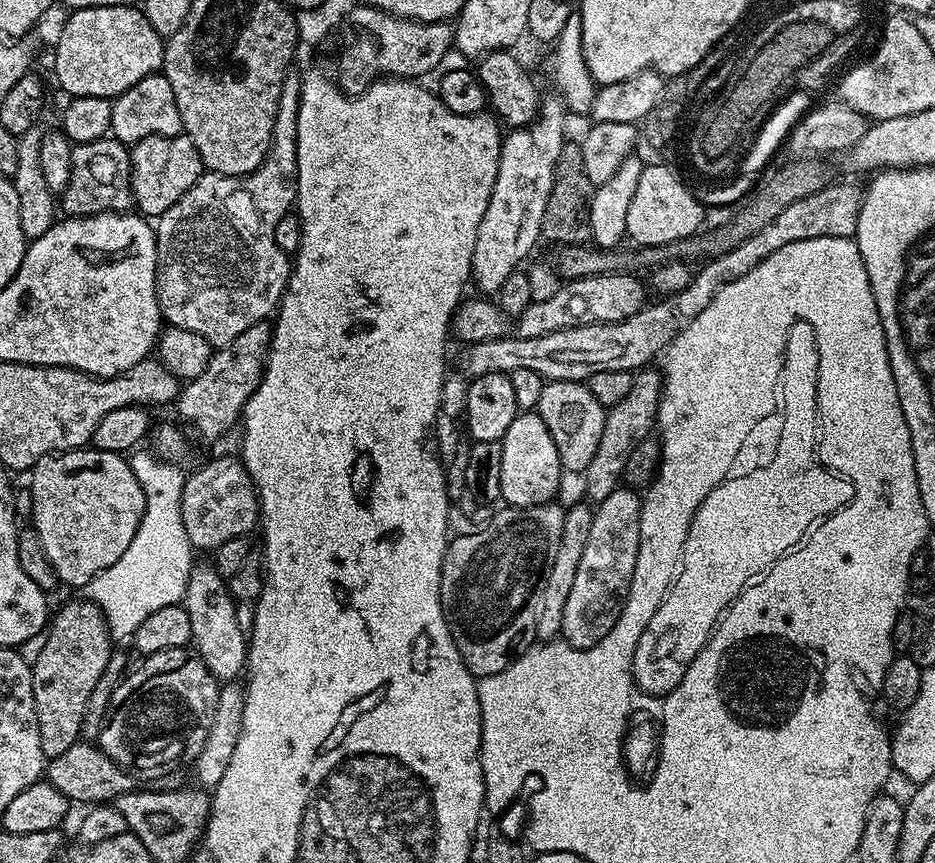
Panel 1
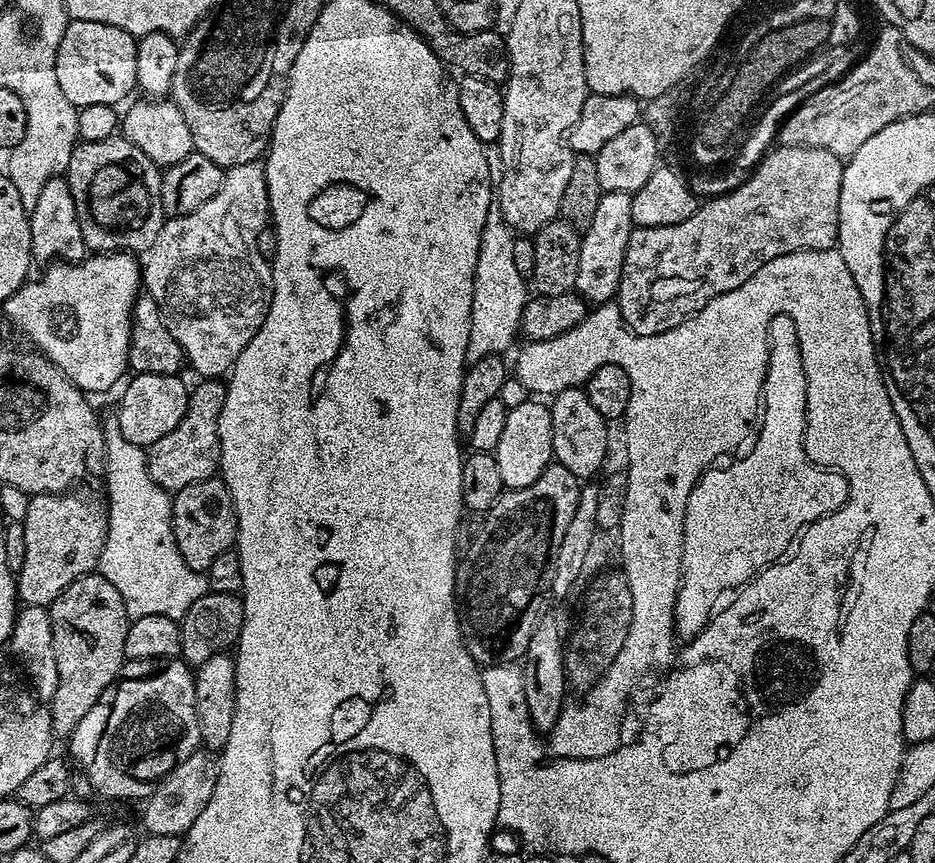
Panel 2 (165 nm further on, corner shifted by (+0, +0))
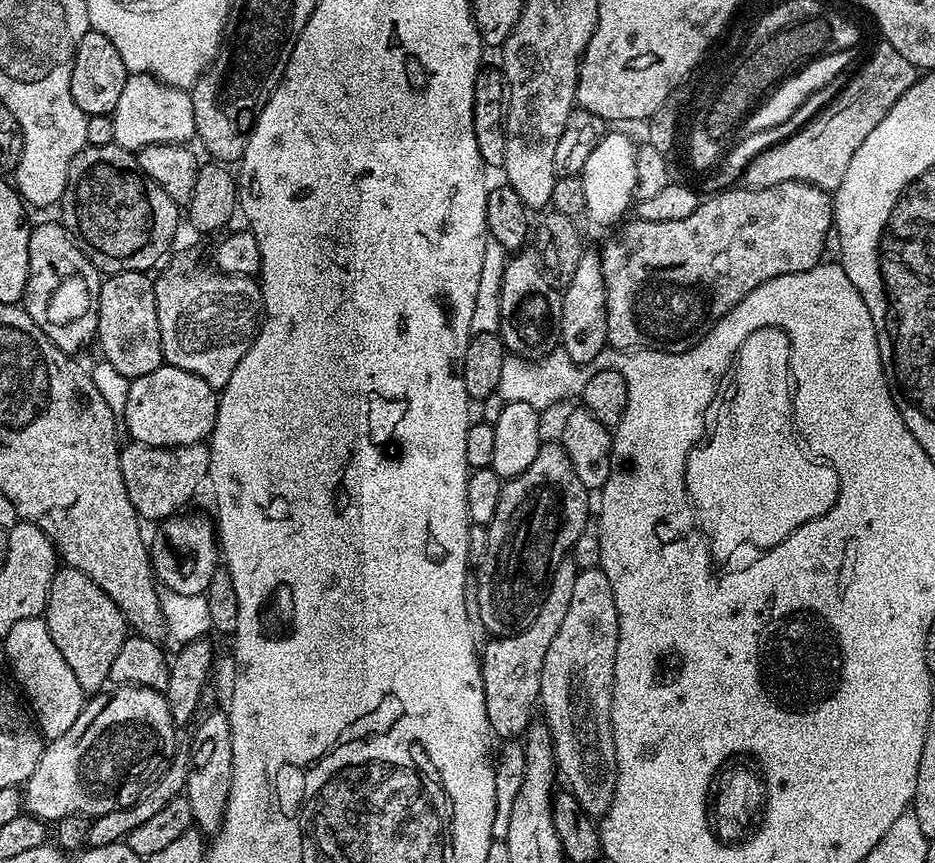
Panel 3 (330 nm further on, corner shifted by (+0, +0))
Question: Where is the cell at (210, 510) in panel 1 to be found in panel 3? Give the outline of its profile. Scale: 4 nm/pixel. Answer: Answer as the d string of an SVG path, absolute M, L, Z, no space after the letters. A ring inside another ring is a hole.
M184 515L170 516L159 525L160 540L151 541L150 544L152 571L167 591L202 596L210 586L210 578L214 578L221 559L218 533L209 517L207 520L204 516Z

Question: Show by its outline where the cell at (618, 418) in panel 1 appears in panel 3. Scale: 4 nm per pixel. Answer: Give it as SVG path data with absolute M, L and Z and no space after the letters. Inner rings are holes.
M566 558L558 562L552 580L548 583L548 593L538 618L530 622L522 631L511 636L497 636L489 639L489 644L482 648L480 673L486 694L486 718L492 727L493 737L508 742L513 738L523 737L533 723L532 711L537 711L542 682L542 662L546 662L546 650L558 634L558 626L566 619L566 610L570 606L570 597L574 594L574 582L578 569L575 562Z

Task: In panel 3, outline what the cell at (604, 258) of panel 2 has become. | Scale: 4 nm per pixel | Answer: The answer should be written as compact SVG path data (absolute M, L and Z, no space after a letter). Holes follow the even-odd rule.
M586 250L578 258L578 267L574 269L574 278L564 289L560 297L562 318L560 319L560 339L562 350L570 354L574 363L595 365L598 354L606 351L608 331L606 330L606 282L602 276L600 253Z

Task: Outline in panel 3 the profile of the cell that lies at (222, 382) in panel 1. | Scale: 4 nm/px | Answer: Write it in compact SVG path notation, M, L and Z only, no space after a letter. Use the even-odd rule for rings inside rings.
M135 442L125 443L120 449L120 465L122 466L122 482L126 484L126 494L134 506L141 521L156 520L163 522L170 516L177 515L180 508L200 487L205 487L210 466L210 454L207 443L194 445L178 445L176 448L152 448L149 444Z

